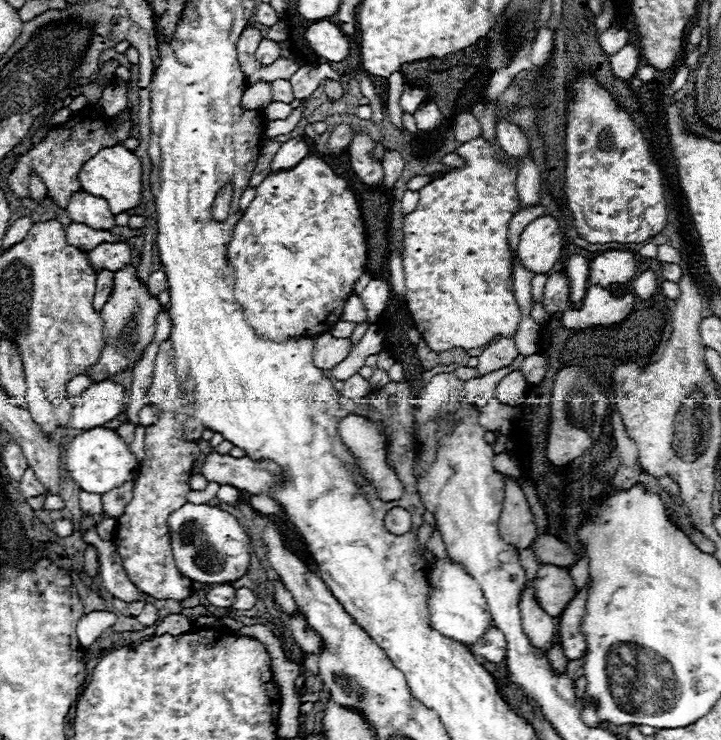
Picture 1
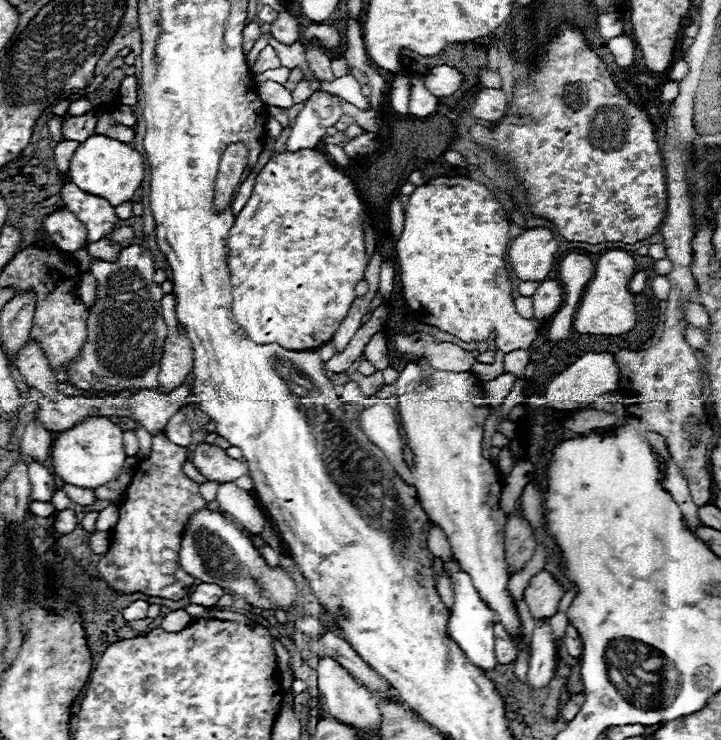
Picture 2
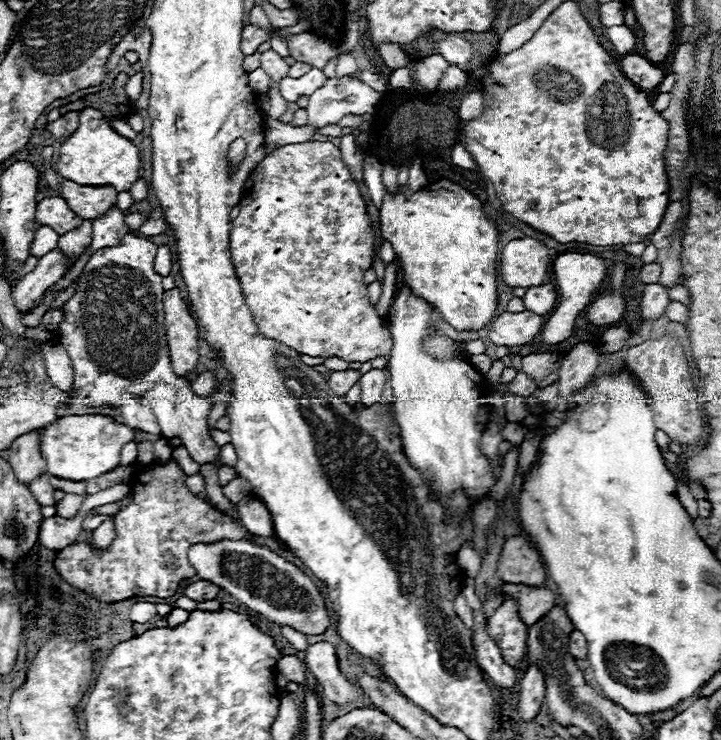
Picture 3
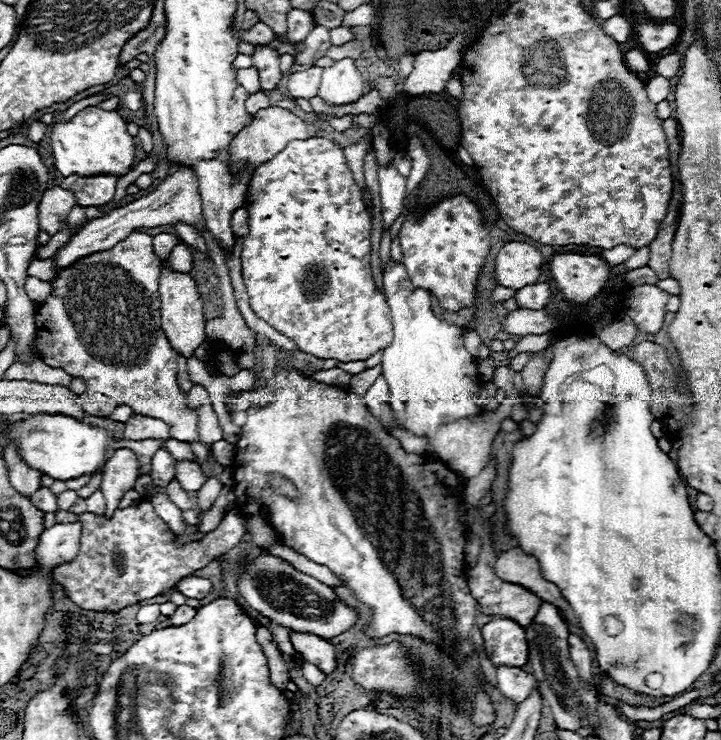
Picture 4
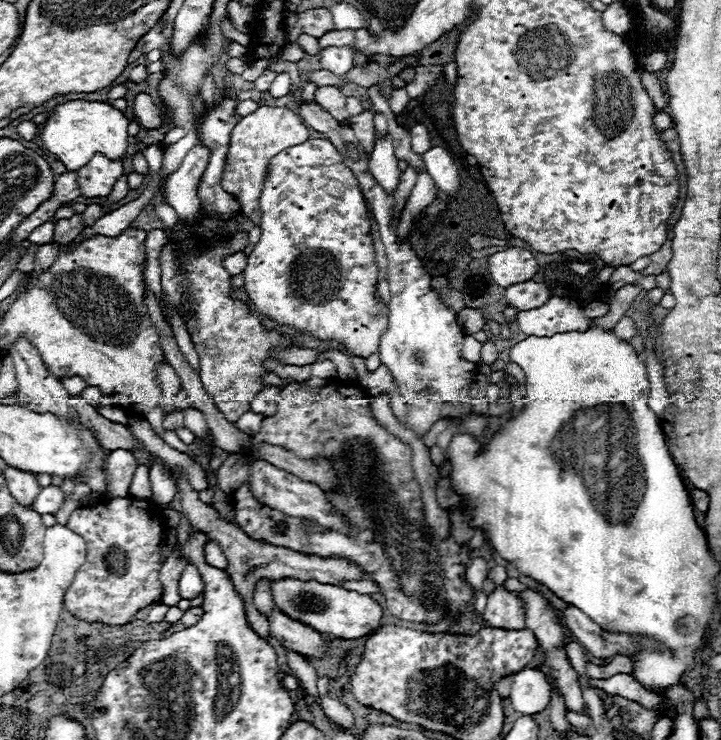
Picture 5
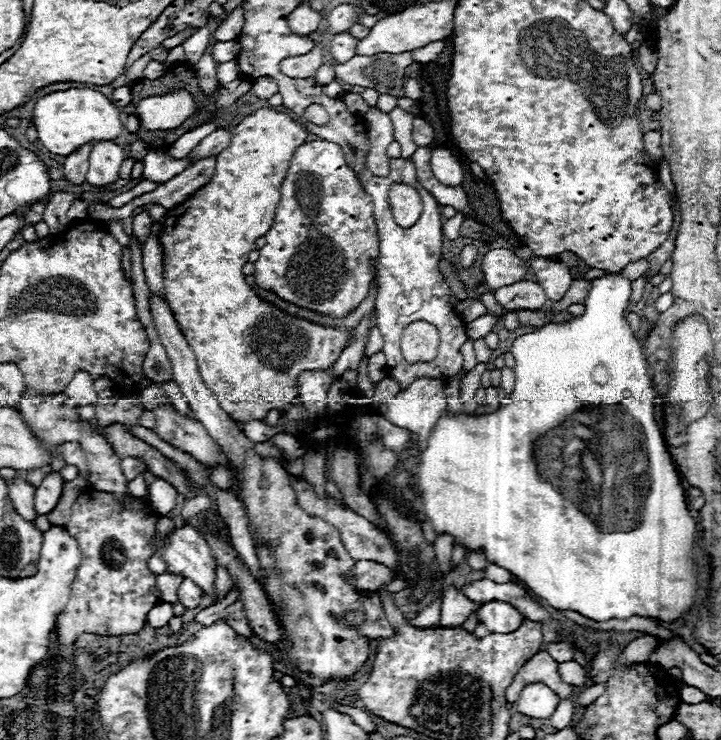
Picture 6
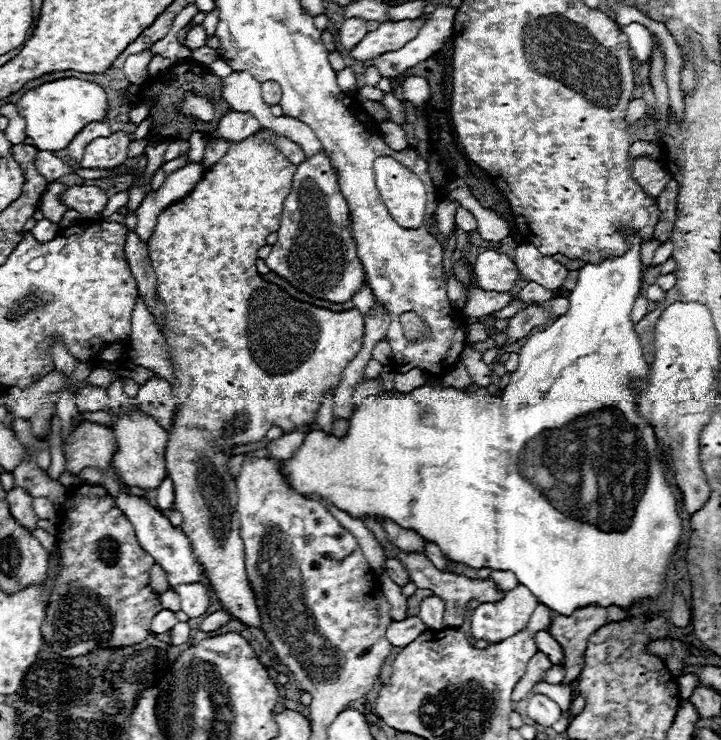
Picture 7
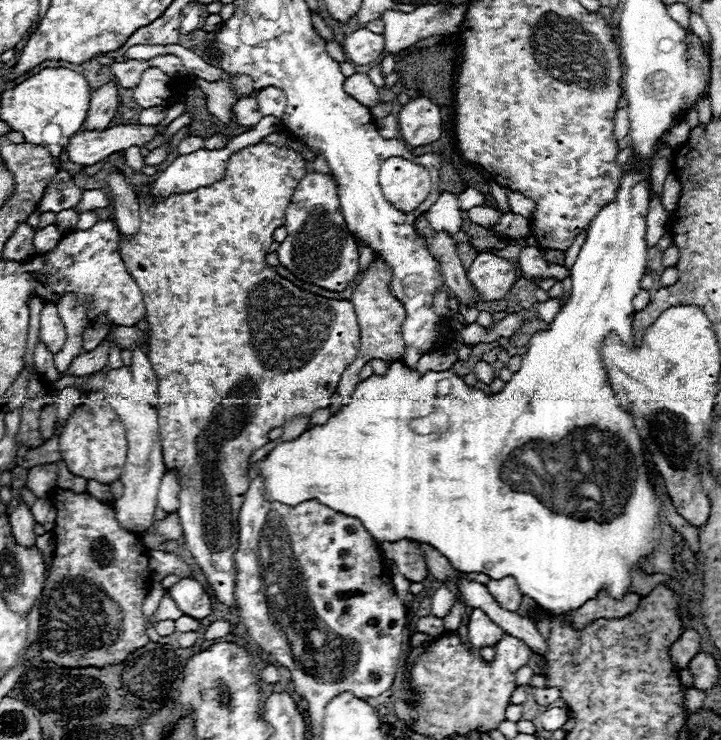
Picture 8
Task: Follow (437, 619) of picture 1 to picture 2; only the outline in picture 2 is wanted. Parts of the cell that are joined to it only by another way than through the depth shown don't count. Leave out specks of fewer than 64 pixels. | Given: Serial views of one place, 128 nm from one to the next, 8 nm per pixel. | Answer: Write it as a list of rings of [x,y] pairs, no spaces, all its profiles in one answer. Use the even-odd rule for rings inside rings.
[[[456,572],[450,576],[452,582],[452,592],[454,592],[454,604],[450,608],[450,618],[448,618],[448,636],[466,652],[472,664],[480,666],[482,670],[494,668],[496,656],[494,656],[494,622],[496,614],[480,600],[480,594],[472,586],[472,580],[466,572]]]

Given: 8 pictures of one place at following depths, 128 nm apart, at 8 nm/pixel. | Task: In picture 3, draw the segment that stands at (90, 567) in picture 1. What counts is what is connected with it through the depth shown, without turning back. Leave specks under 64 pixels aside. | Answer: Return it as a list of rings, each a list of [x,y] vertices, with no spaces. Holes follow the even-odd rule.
[[[112,520],[102,522],[102,526],[98,526],[98,528],[92,532],[94,546],[100,548],[100,550],[106,550],[106,548],[112,544],[114,536],[116,536],[116,532],[114,532],[114,522],[112,522]]]

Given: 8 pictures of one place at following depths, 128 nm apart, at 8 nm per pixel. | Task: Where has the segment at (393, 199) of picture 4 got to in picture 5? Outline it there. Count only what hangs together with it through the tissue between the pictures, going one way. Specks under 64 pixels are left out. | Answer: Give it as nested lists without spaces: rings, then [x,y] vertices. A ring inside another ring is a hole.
[[[386,136],[386,140],[376,138],[376,148],[374,148],[374,154],[368,162],[368,170],[386,192],[396,190],[402,172],[398,168],[398,158],[394,156],[390,136]]]

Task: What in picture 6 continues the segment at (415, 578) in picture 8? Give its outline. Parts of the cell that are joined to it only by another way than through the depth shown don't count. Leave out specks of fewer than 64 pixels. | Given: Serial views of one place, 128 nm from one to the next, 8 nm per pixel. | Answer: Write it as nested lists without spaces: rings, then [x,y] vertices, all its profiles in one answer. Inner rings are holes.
[[[358,560],[348,572],[348,576],[348,582],[360,590],[376,590],[378,586],[394,580],[394,572],[388,566],[370,560]]]

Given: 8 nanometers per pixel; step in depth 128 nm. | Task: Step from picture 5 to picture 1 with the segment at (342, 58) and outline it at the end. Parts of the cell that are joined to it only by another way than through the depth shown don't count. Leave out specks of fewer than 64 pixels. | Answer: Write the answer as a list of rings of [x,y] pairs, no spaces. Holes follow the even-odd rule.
[[[304,136],[292,138],[288,142],[284,142],[278,150],[278,154],[274,156],[272,164],[270,164],[270,172],[280,172],[280,170],[290,170],[296,164],[300,164],[306,156],[310,154],[308,150],[308,140]]]

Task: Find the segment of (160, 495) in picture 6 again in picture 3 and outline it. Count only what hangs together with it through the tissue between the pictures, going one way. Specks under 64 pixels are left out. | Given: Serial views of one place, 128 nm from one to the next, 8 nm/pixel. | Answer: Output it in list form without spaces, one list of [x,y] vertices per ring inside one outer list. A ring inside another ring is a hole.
[[[160,438],[158,442],[154,442],[154,458],[156,458],[158,462],[168,460],[168,458],[170,458],[170,452],[172,452],[172,448],[170,448],[170,444],[168,444],[166,438]]]

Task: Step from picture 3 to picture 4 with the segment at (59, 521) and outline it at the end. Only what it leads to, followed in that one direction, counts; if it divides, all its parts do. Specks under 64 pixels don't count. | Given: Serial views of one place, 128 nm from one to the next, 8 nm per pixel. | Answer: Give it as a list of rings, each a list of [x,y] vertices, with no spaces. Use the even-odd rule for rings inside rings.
[[[74,522],[46,528],[38,542],[38,562],[52,570],[62,562],[74,560],[80,546],[80,532],[82,530],[74,530]]]

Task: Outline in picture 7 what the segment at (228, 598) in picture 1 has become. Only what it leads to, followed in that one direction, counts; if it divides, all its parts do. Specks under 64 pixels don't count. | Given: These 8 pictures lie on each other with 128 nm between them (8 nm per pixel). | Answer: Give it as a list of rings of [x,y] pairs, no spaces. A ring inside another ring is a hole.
[[[196,582],[194,584],[178,584],[174,590],[180,596],[182,612],[186,612],[190,618],[202,616],[206,612],[210,596],[202,584],[196,584]]]

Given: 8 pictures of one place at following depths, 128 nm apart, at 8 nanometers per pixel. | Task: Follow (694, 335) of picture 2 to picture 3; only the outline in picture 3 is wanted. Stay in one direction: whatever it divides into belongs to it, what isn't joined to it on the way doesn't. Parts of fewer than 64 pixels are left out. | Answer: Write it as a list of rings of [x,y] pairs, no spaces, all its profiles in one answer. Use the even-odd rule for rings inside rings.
[[[670,302],[668,308],[666,308],[666,314],[668,314],[670,320],[680,322],[680,324],[686,324],[690,310],[688,310],[684,304],[680,304],[680,302]]]

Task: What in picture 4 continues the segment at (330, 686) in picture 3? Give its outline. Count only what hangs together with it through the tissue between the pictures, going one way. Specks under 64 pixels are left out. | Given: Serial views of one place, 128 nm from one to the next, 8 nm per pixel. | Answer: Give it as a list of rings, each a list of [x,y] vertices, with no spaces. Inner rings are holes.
[[[290,630],[290,640],[292,646],[304,656],[304,660],[318,666],[326,676],[336,672],[336,650],[328,640],[312,634],[292,632],[292,630]]]

